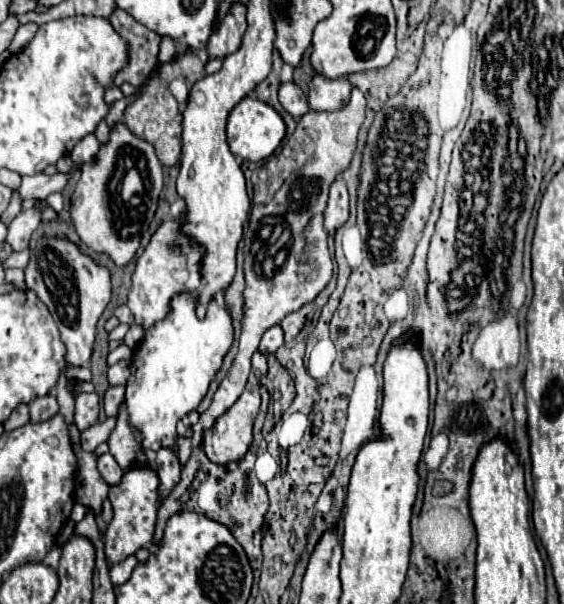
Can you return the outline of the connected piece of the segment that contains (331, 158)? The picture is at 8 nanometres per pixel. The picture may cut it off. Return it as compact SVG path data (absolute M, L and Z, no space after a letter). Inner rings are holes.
M359 88L351 90L349 100L335 112L307 112L299 118L295 134L281 148L281 154L269 158L263 170L255 170L253 182L253 208L245 240L245 318L239 340L239 352L231 370L223 378L213 402L199 424L189 428L189 436L195 428L207 430L211 424L235 404L247 384L251 370L251 356L259 346L263 332L279 324L287 314L295 312L303 304L311 302L331 280L333 266L327 250L327 230L323 214L314 215L309 222L305 206L321 206L321 190L328 192L333 178L343 172L353 156L357 144L357 132L365 120L365 94ZM305 224L308 224L305 230ZM304 231L304 240L301 232Z

